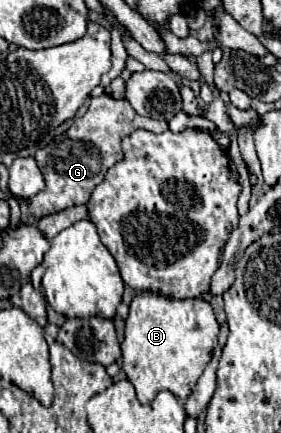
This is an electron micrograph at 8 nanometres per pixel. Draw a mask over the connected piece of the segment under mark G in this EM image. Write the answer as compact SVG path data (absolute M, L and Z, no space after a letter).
M107 93L101 97L93 97L89 109L83 117L75 119L75 123L59 137L53 139L47 147L35 153L35 161L45 177L45 191L37 193L29 199L29 211L41 219L45 215L63 211L73 205L85 205L93 193L93 189L105 179L105 173L111 165L121 161L121 139L123 135L131 135L135 129L147 129L151 133L167 131L165 121L155 121L149 117L141 117L133 111L129 101L115 99Z

